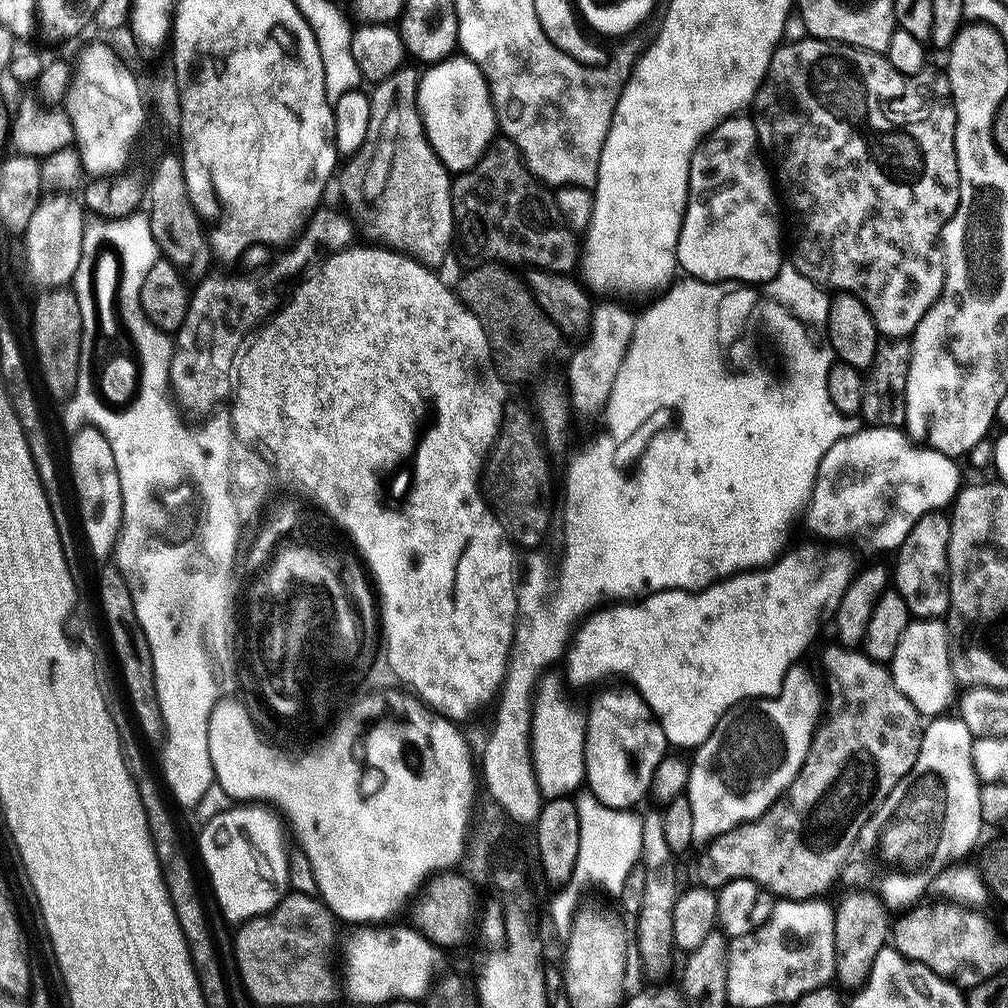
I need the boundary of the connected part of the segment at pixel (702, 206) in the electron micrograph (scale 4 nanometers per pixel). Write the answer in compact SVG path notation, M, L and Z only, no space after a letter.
M737 114L728 120L721 122L712 133L706 137L692 155L690 162L690 174L688 175L688 207L684 210L684 221L680 227L680 237L676 243L676 262L681 269L684 268L689 277L697 280L710 280L713 282L743 282L746 284L762 284L766 280L773 280L782 267L780 260L780 208L776 205L778 192L774 187L773 177L770 175L770 168L764 165L765 157L758 147L756 139L756 127L754 122L747 115Z

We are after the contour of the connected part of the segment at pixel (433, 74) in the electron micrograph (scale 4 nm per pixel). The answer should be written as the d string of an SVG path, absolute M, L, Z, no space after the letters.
M456 54L433 63L429 68L432 69L420 76L416 105L424 119L424 133L436 155L453 173L459 174L465 168L471 168L493 143L498 132L496 109L492 107L484 73L467 56Z

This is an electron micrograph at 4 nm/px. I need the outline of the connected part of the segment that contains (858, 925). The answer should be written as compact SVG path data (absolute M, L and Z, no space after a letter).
M852 892L840 905L835 905L836 917L836 974L835 979L840 980L839 987L859 990L868 980L870 970L874 966L874 958L886 946L890 936L889 909L879 895L867 896L864 892Z

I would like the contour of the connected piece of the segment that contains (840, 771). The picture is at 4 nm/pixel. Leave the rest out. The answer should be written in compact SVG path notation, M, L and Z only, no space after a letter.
M835 647L825 650L824 664L844 687L844 696L848 699L844 709L829 724L821 723L817 727L800 773L780 799L756 820L741 824L731 838L717 838L707 845L708 868L701 870L699 880L703 887L719 890L732 880L752 880L776 898L810 900L823 897L820 895L835 882L848 851L850 854L855 849L864 823L875 814L878 806L882 806L890 790L912 772L912 764L920 753L920 711L896 689L891 671L883 663L871 660L863 651Z

